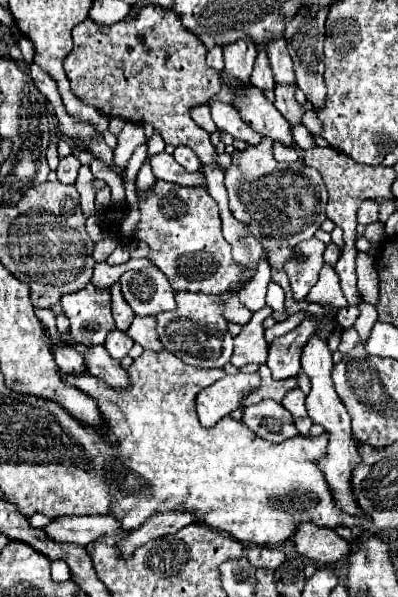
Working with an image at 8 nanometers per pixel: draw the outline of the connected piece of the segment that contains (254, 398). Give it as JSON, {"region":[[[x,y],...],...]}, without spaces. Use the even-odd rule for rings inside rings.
{"region":[[[265,364],[259,366],[259,376],[261,376],[259,388],[257,388],[255,392],[251,392],[251,394],[241,402],[241,406],[251,406],[251,404],[257,404],[257,402],[267,400],[267,398],[271,398],[271,400],[275,400],[275,402],[281,402],[281,398],[283,398],[293,386],[297,386],[297,380],[295,380],[295,378],[275,380]]]}

